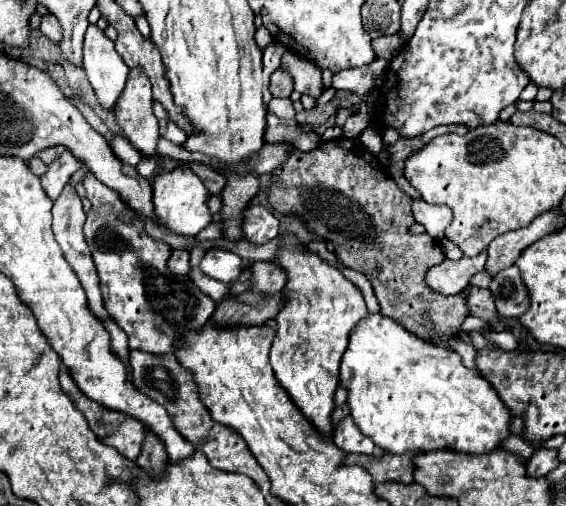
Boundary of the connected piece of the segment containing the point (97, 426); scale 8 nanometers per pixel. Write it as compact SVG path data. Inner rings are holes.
M62 366L60 370L60 386L64 394L68 394L74 402L74 406L84 414L84 418L90 424L90 430L98 436L98 440L106 446L116 448L122 452L128 460L136 460L142 452L142 438L144 438L144 426L134 420L128 414L108 410L92 400L88 400L78 386L72 382L68 370Z

